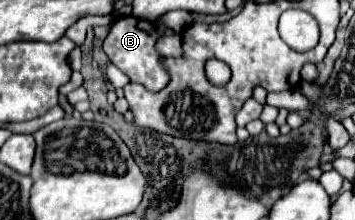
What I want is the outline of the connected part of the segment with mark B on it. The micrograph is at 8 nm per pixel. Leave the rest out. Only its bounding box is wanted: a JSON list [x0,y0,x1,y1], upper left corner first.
[104,16,168,90]

